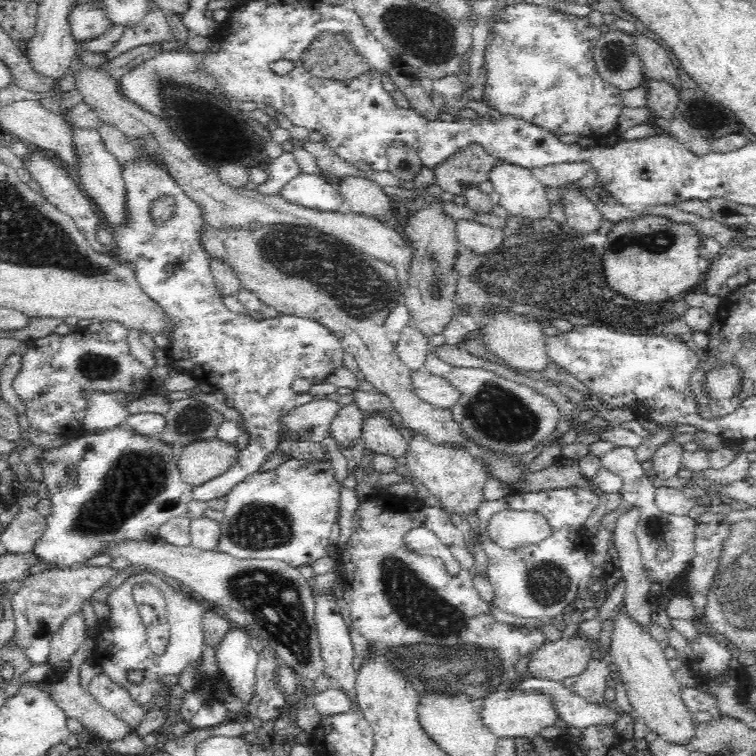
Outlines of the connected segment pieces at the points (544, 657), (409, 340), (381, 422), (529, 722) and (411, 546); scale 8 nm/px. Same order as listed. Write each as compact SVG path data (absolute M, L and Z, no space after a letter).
M563 636L556 641L546 641L530 658L528 674L541 679L563 681L584 672L594 659L598 642L594 639Z
M409 325L404 328L395 351L402 363L414 374L425 371L425 356L430 345L432 343L428 338Z
M387 413L370 414L365 418L360 440L370 450L398 462L403 461L410 450L410 441L402 436Z
M517 689L494 691L480 704L480 723L500 739L526 738L532 740L542 729L552 727L558 722L558 715L554 713L552 701L541 694L527 694Z
M413 528L402 536L403 543L408 550L419 555L440 558L446 565L446 570L452 576L459 572L459 563L450 552L450 548L444 545L436 534L427 528Z

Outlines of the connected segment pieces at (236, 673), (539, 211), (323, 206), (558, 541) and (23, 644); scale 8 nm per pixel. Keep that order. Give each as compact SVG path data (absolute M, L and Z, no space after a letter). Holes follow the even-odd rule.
M230 623L230 632L215 652L223 680L246 705L256 696L256 668L260 657L251 647L251 639L247 631Z
M500 161L490 172L493 190L500 194L501 206L511 216L522 216L526 223L542 220L550 214L546 187L527 168Z
M300 173L287 182L279 192L291 203L320 212L345 212L347 202L337 184L328 183L324 177Z
M560 488L540 492L512 492L500 500L484 501L477 510L481 520L480 532L485 553L489 558L486 576L494 590L490 605L524 619L548 620L572 609L579 592L578 583L595 573L592 562L586 557L592 545L582 532L584 524L594 513L600 500L598 494L583 488ZM503 511L539 513L546 519L551 533L534 544L515 549L504 548L490 539L487 528L494 514Z
M83 564L75 568L52 568L38 572L23 580L23 585L11 598L15 631L6 646L18 648L30 666L42 666L50 656L52 635L66 618L71 617L82 609L85 602L93 599L92 595L104 584L110 582L120 572L140 572L150 570L145 566L127 566L125 570L114 569L110 566L89 566Z

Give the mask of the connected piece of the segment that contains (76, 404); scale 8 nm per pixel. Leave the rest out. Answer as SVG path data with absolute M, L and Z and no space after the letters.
M104 321L101 323L100 332L92 332L87 328L67 335L52 333L39 339L30 339L28 343L22 358L22 369L14 378L12 388L24 402L30 427L62 436L65 440L76 438L78 434L83 434L84 420L88 412L88 399L84 397L84 392L107 394L115 398L123 408L127 408L132 400L140 396L152 395L155 383L150 378L151 370L130 353L128 329L123 324Z

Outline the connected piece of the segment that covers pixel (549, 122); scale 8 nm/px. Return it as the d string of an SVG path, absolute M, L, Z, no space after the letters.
M526 2L506 5L496 12L488 11L492 15L492 24L484 52L483 66L487 72L483 101L490 103L494 113L522 117L558 135L572 133L597 138L608 136L614 130L620 109L624 107L621 92L602 80L596 70L593 48L597 46L602 33L590 24L588 17L567 15Z

